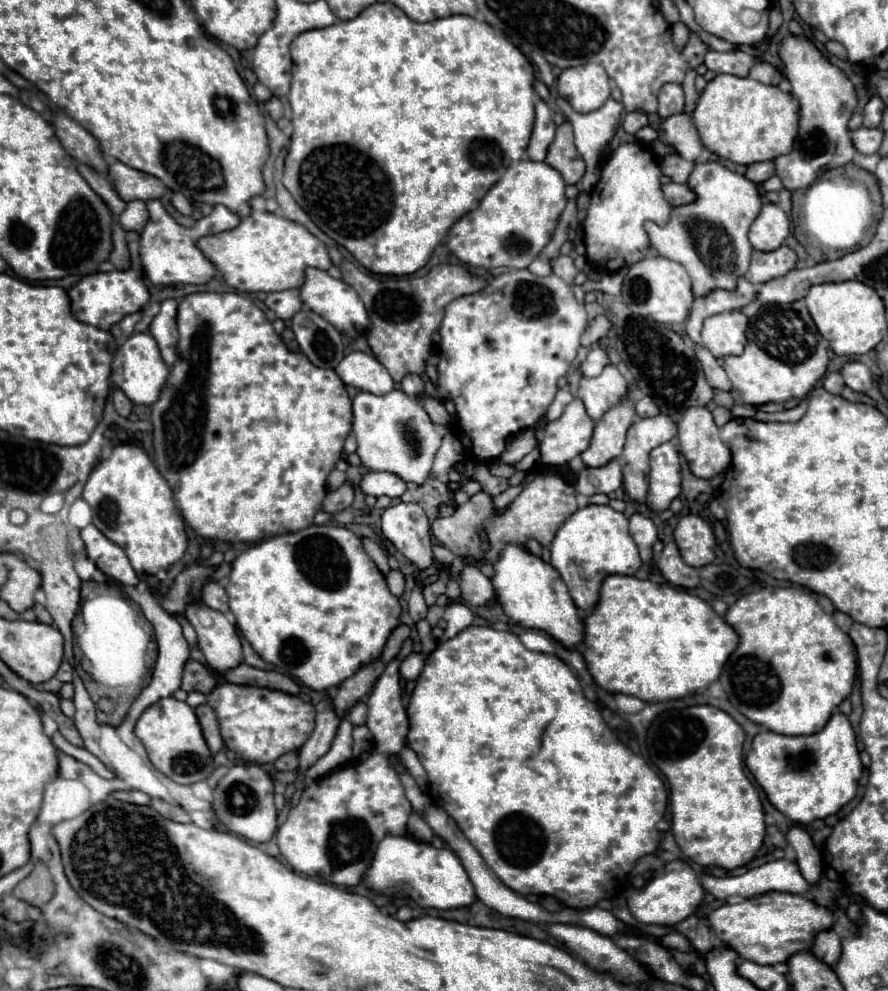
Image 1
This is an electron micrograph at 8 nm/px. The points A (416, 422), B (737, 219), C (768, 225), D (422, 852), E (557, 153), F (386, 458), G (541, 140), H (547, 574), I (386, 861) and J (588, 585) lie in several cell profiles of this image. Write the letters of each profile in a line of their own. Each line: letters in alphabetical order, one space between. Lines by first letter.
A F
B
C
D I
E
G
H
J

